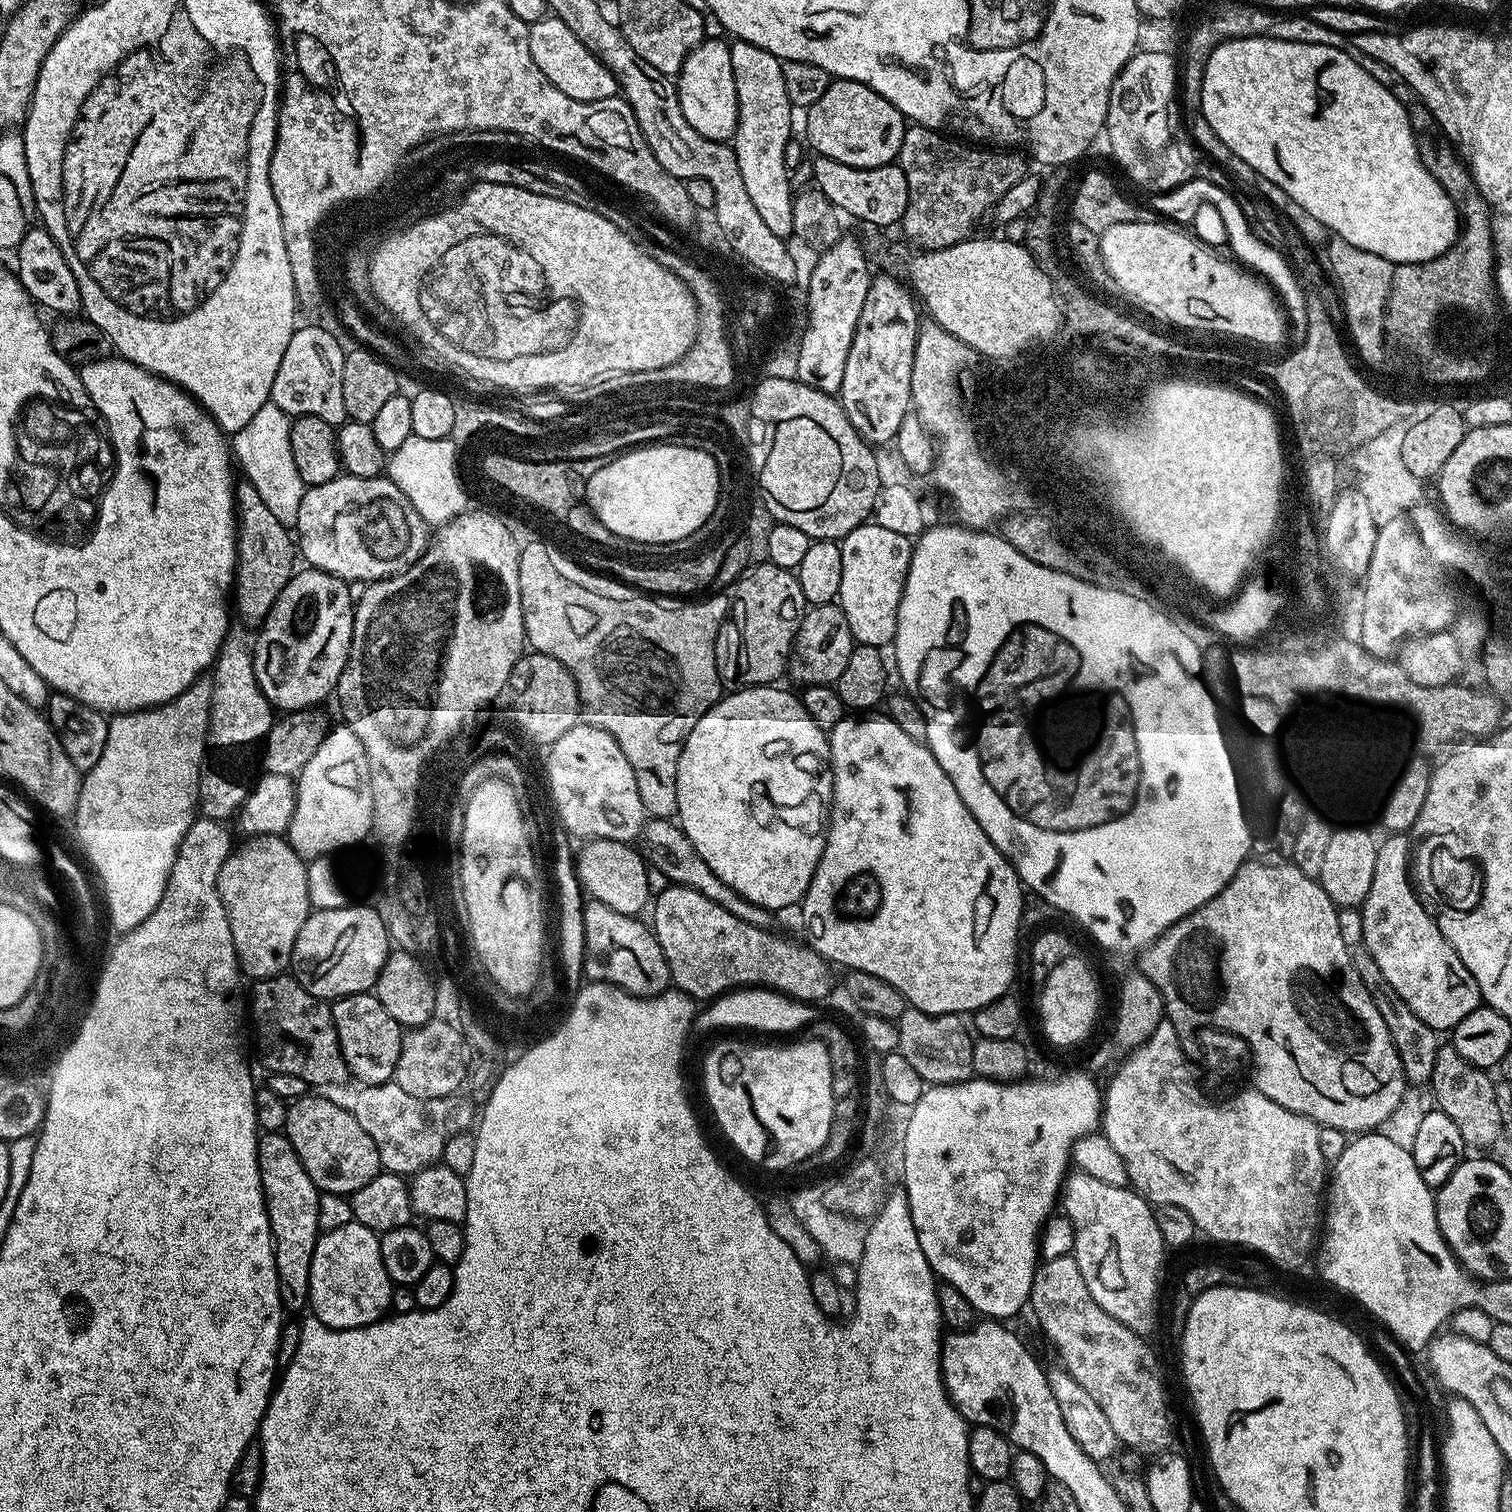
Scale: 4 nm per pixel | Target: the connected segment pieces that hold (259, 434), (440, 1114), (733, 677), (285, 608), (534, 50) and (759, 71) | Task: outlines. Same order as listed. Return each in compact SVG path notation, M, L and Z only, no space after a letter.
M271 400L264 403L257 414L232 438L232 452L245 479L254 486L269 507L270 512L284 527L295 527L298 508L301 506L304 485L298 466L295 465L293 447L290 444L291 417Z
M395 1082L369 1084L359 1090L356 1101L350 1104L350 1111L358 1126L374 1138L385 1172L415 1174L422 1168L428 1168L443 1157L446 1142L454 1138L454 1134L468 1132L474 1124L472 1104L463 1100L460 1094L423 1100L414 1098L414 1094L406 1094L406 1090Z
M763 563L755 565L751 570L744 573L739 580L736 581L734 587L730 592L730 620L736 623L736 636L740 641L736 644L736 660L723 661L720 664L720 678L723 687L728 690L739 690L741 688L759 688L761 686L772 686L777 683L776 680L780 675L785 675L786 669L790 664L790 657L792 654L793 647L796 643L796 632L800 629L800 620L803 618L806 611L806 601L804 595L802 594L802 586L800 585L800 579L796 576L795 571L779 568L770 563Z
M311 566L303 570L292 575L282 594L278 594L278 598L272 603L272 609L262 621L264 629L254 636L252 650L254 674L258 678L260 689L266 694L273 709L284 714L301 712L303 708L316 708L327 696L331 697L348 661L348 651L352 649L354 601L351 587L329 572Z
M548 14L530 25L528 49L530 58L534 58L534 66L538 66L538 70L542 70L542 74L546 74L546 78L550 78L550 82L558 86L558 90L562 90L562 94L582 102L598 102L617 95L615 76L610 74L610 70L593 52L586 50L586 46L578 42L574 34L570 34L566 22L558 17Z
M733 39L730 44L730 62L734 70L734 90L738 94L738 122L734 137L736 161L742 174L746 194L750 194L762 222L773 234L785 238L792 236L794 193L788 184L790 164L787 156L788 139L794 136L793 107L786 98L786 85L782 78L782 61L770 50L754 46L754 42Z

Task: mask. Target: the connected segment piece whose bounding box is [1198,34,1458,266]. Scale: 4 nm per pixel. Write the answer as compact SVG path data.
M1241 34L1236 40L1222 41L1204 64L1204 77L1202 78L1198 107L1200 107L1199 115L1210 124L1210 130L1256 176L1273 180L1287 196L1294 198L1294 202L1298 202L1298 206L1302 206L1302 210L1306 210L1306 214L1318 218L1318 222L1329 233L1346 238L1346 242L1350 242L1350 246L1358 246L1358 250L1370 250L1370 254L1378 254L1395 266L1424 263L1427 260L1438 258L1456 243L1458 237L1456 205L1436 181L1437 173L1428 164L1426 166L1420 161L1422 148L1416 143L1412 116L1404 109L1404 103L1405 101L1397 96L1383 79L1377 78L1371 72L1362 70L1362 66L1358 66L1358 62L1354 62L1351 52L1343 52L1334 46L1326 46L1325 44L1279 40L1271 34Z

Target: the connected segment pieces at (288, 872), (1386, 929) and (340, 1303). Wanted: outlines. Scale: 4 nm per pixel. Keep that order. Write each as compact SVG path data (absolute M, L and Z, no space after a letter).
M283 835L253 836L244 841L246 841L245 844L242 845L241 848L239 845L222 866L222 874L218 878L218 890L220 891L222 902L224 903L224 909L228 915L230 930L232 931L234 946L236 947L236 955L240 958L243 975L245 977L252 976L251 978L278 976L287 969L284 967L289 967L289 965L292 964L292 955L294 954L296 943L298 942L298 934L302 930L302 926L306 922L309 912L313 911L312 890L308 878L308 864L306 863L305 857L296 851L291 840L285 838Z
M1388 834L1376 846L1374 882L1362 905L1363 947L1378 962L1384 983L1406 1002L1426 1026L1444 1034L1456 1028L1466 1014L1481 1007L1478 982L1466 970L1462 958L1446 942L1439 923L1428 917L1408 881L1408 839L1404 834Z
M351 1220L346 1226L338 1226L338 1230L330 1230L316 1237L310 1262L307 1307L311 1315L328 1328L365 1328L367 1324L381 1319L391 1309L393 1287L392 1279L386 1274L386 1266L382 1266L380 1236L374 1230Z

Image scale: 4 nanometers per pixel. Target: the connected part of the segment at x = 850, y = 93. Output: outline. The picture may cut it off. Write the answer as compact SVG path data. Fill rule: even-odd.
M833 79L826 94L807 111L805 133L813 153L855 168L877 168L899 157L906 117L870 86L857 80Z

